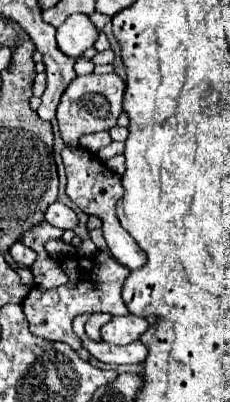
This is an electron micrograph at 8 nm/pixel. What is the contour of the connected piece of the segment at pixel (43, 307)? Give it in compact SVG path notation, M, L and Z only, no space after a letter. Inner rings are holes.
M100 254L100 256L70 256L60 260L62 268L70 276L70 282L53 289L33 287L22 303L22 309L30 324L30 332L34 336L40 336L44 340L52 342L66 342L74 350L82 348L82 340L72 330L72 320L78 314L84 312L108 312L112 316L128 314L128 308L120 296L122 284L130 270L126 266L120 266L112 256Z

